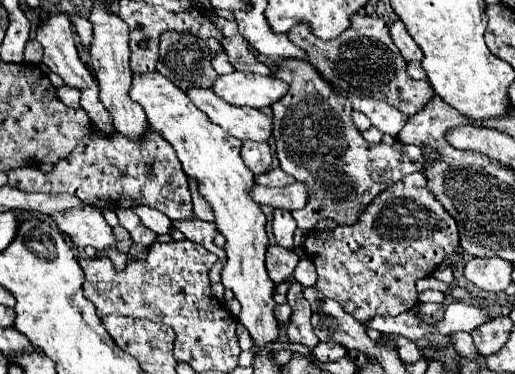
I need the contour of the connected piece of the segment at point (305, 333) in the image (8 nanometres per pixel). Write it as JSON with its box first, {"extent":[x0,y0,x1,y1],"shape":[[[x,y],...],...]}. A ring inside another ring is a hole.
{"extent":[287,278,319,350],"shape":[[[293,278],[289,282],[291,282],[291,288],[287,292],[287,300],[293,308],[291,322],[287,326],[289,342],[297,342],[297,344],[303,344],[309,350],[313,350],[315,344],[319,342],[319,338],[315,336],[315,332],[311,328],[311,308],[307,304],[307,300],[303,298],[303,286]]]}

